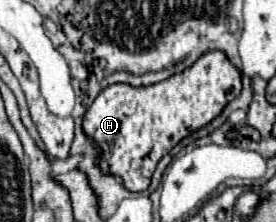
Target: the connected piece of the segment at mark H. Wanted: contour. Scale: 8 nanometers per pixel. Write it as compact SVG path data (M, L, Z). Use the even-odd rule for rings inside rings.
M207 51L203 53L191 67L187 67L181 73L171 75L165 81L147 85L147 87L133 87L127 83L115 83L105 87L93 105L87 109L85 119L83 119L83 131L101 147L105 155L119 155L119 157L129 157L133 155L135 161L143 159L149 155L153 149L173 149L183 137L187 137L191 131L201 129L203 125L211 123L223 107L233 101L241 93L241 73L239 69L227 59L223 51Z

